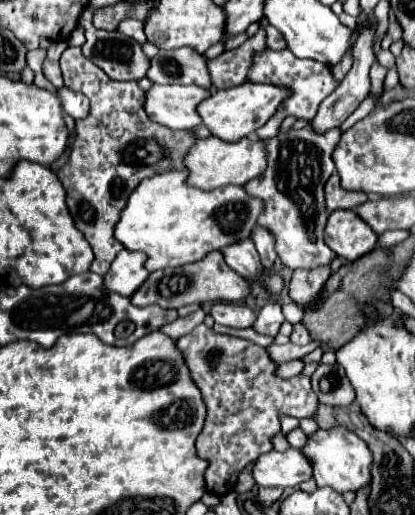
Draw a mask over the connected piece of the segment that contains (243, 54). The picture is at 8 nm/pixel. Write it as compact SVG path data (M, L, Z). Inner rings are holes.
M260 29L254 37L246 39L240 47L232 49L232 51L224 51L214 59L208 59L206 67L208 67L210 79L212 79L212 87L228 89L228 87L244 83L252 53L260 51L264 47L266 47L266 33Z

